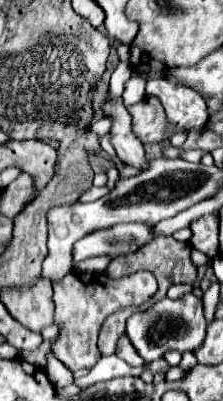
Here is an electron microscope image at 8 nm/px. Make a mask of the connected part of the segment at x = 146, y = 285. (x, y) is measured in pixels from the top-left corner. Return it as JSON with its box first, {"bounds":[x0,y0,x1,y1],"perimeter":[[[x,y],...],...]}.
{"bounds":[51,272,157,372],"perimeter":[[[69,272],[59,282],[53,284],[53,302],[55,302],[55,324],[59,326],[59,336],[51,344],[51,350],[57,360],[61,360],[71,372],[81,368],[93,368],[101,358],[97,348],[97,334],[107,316],[129,304],[145,304],[157,290],[157,282],[151,272],[137,272],[111,280],[105,272]]]}

